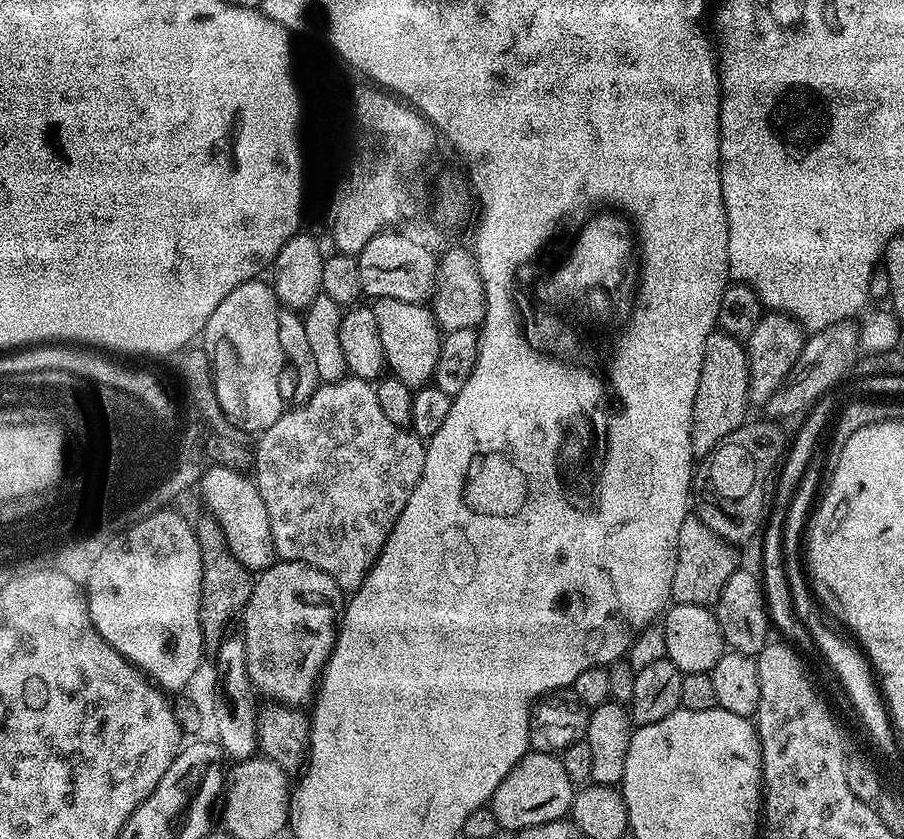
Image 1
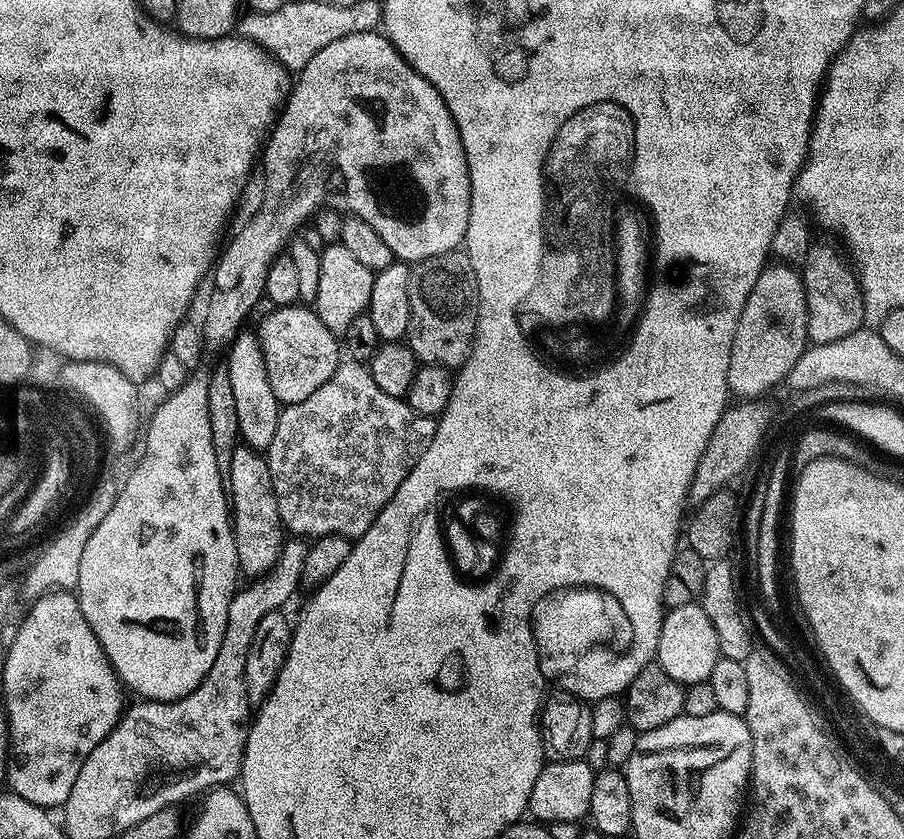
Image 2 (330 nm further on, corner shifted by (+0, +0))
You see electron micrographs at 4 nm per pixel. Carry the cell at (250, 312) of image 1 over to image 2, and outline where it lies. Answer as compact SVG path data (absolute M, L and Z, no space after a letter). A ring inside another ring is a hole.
M295 303L276 306L271 311L258 327L270 390L274 390L281 405L302 402L302 398L310 398L310 394L314 394L322 382L329 380L342 363L341 341L337 333L326 330L322 318L318 318L311 307Z

